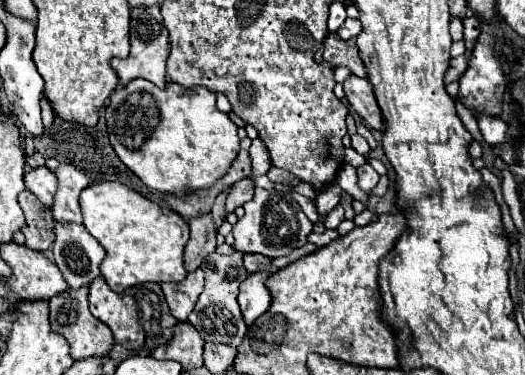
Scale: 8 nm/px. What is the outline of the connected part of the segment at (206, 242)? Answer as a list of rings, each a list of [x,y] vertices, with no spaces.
[[[211,215],[191,219],[189,227],[191,227],[191,239],[185,247],[185,269],[191,273],[199,269],[205,255],[215,251],[215,227]]]

